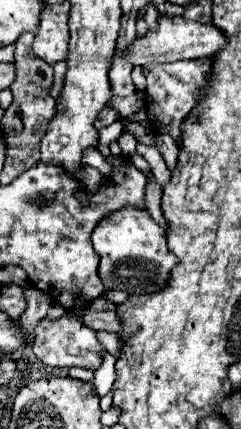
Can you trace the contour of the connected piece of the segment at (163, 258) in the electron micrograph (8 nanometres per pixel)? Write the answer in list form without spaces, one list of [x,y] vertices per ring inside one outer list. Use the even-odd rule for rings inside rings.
[[[124,206],[104,216],[92,232],[94,250],[100,254],[98,276],[108,290],[122,290],[126,294],[150,294],[164,288],[170,270],[178,258],[170,254],[166,244],[166,230],[158,226],[146,208]]]

